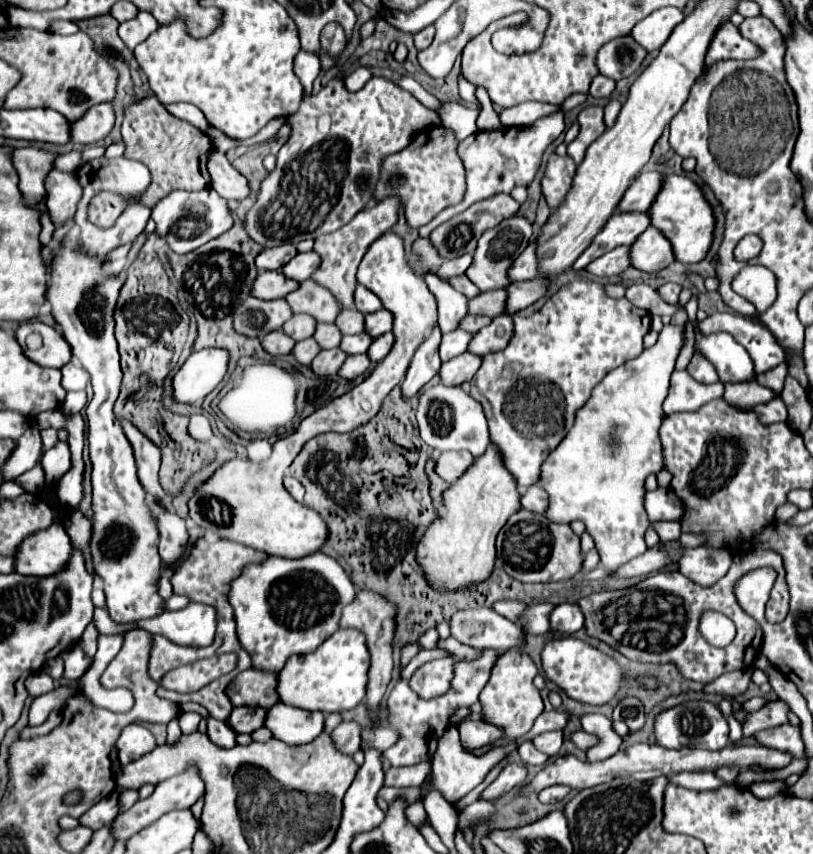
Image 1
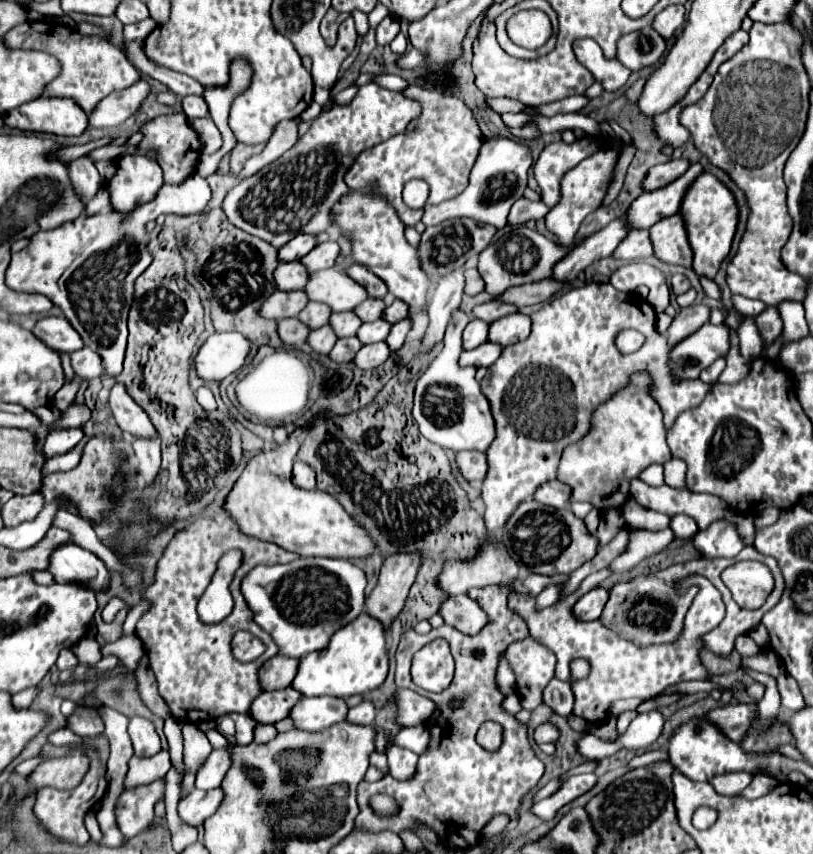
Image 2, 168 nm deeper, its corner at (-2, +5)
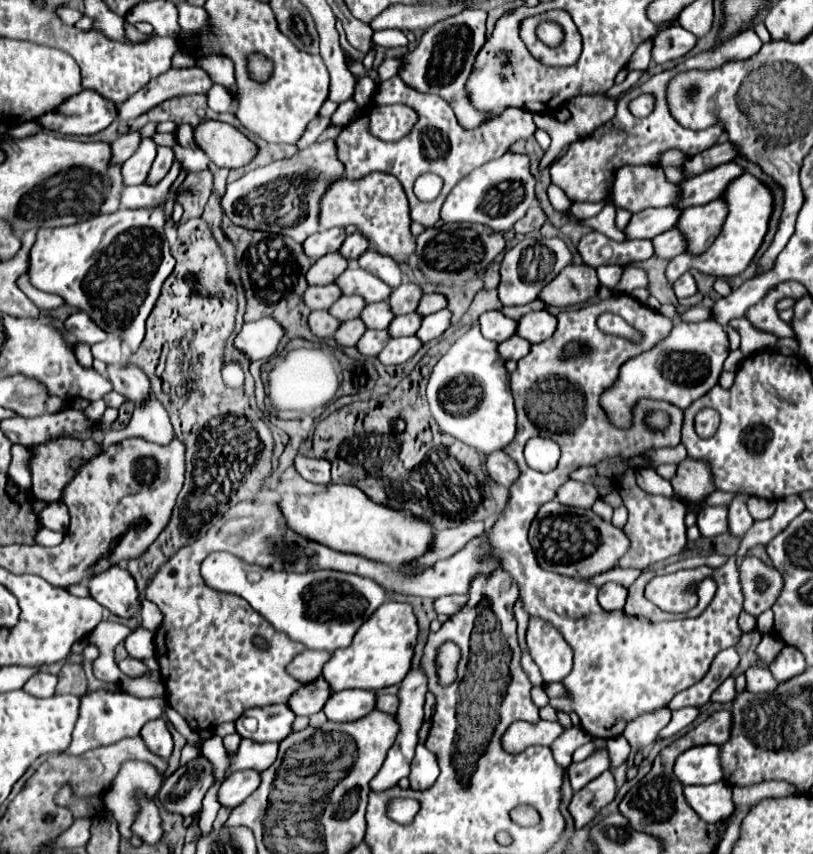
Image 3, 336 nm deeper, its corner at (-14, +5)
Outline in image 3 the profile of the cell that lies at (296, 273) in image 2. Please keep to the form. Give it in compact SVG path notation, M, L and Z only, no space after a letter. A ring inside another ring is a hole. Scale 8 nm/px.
M339 252L335 254L327 254L321 256L317 262L311 264L309 272L307 272L307 282L313 284L331 284L335 282L345 270L349 268L349 260L345 256L341 256Z

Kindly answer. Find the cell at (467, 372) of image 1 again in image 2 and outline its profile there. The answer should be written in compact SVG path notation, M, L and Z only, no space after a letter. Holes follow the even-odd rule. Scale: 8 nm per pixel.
M487 342L487 344L481 344L479 348L473 348L473 350L463 352L461 358L459 358L459 364L463 368L465 366L475 366L475 368L491 366L499 358L499 352L501 352L501 346Z

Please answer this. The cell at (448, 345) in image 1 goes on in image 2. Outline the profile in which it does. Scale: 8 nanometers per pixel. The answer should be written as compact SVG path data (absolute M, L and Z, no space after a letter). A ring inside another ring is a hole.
M471 320L463 330L463 350L473 350L483 344L487 340L487 328L489 324L483 324L481 320Z

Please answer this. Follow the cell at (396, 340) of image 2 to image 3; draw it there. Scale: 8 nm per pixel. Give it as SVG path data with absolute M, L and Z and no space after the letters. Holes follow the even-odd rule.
M439 310L435 314L429 314L423 318L423 324L417 332L417 336L421 338L421 342L431 342L435 338L439 338L449 326L451 326L451 310Z

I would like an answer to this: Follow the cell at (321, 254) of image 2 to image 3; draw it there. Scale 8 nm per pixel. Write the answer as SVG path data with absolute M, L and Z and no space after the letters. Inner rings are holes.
M355 232L355 234L347 236L347 240L343 242L343 248L341 248L339 252L345 254L349 260L357 260L357 258L367 250L367 248L371 248L369 240L367 240L363 234Z

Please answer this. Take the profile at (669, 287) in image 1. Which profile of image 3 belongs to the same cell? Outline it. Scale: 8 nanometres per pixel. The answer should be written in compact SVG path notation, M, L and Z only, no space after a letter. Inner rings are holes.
M687 272L687 274L683 274L683 276L673 284L673 288L675 288L677 298L687 298L687 296L693 296L693 294L697 292L695 280L693 280L693 276L691 276L689 272Z

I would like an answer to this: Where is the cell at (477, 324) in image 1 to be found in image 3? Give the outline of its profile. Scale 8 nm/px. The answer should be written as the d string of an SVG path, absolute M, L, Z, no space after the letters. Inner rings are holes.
M525 304L525 306L509 306L509 308L501 308L501 312L513 320L519 320L521 316L525 316L527 312L533 312L533 306L531 304Z

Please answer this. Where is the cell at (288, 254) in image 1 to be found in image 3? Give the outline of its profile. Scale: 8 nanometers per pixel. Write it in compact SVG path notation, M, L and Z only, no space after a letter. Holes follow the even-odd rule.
M331 228L331 230L319 230L315 234L311 234L307 240L305 240L305 252L307 256L311 256L313 260L325 256L325 254L331 254L331 252L337 252L343 244L343 240L347 238L345 230L343 228Z

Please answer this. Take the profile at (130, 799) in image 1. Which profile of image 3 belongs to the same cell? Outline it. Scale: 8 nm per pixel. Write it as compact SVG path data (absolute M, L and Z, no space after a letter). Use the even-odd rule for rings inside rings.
M197 756L185 766L177 768L171 778L159 790L159 800L183 816L195 816L201 810L201 800L205 792L215 784L213 766L205 756Z

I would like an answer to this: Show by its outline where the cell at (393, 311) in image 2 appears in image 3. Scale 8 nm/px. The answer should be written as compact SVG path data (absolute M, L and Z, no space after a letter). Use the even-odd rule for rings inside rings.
M433 292L433 294L425 294L425 296L423 296L423 300L419 302L417 312L423 314L423 316L427 316L427 314L433 314L433 312L443 310L445 306L447 306L447 298L445 298L443 294Z

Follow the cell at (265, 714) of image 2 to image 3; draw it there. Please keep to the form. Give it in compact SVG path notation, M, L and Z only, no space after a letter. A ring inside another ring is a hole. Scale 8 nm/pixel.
M317 678L309 684L303 684L303 688L299 688L299 692L295 692L295 696L289 698L289 704L297 716L311 716L325 706L329 696L331 686L323 678Z

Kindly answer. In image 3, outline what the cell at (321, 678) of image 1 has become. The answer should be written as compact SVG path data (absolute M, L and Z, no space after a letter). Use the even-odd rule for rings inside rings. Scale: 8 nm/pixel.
M385 602L359 628L351 646L333 652L331 660L323 668L323 678L331 684L333 692L347 688L379 690L385 686L399 684L411 668L417 634L419 626L411 606L399 602Z

